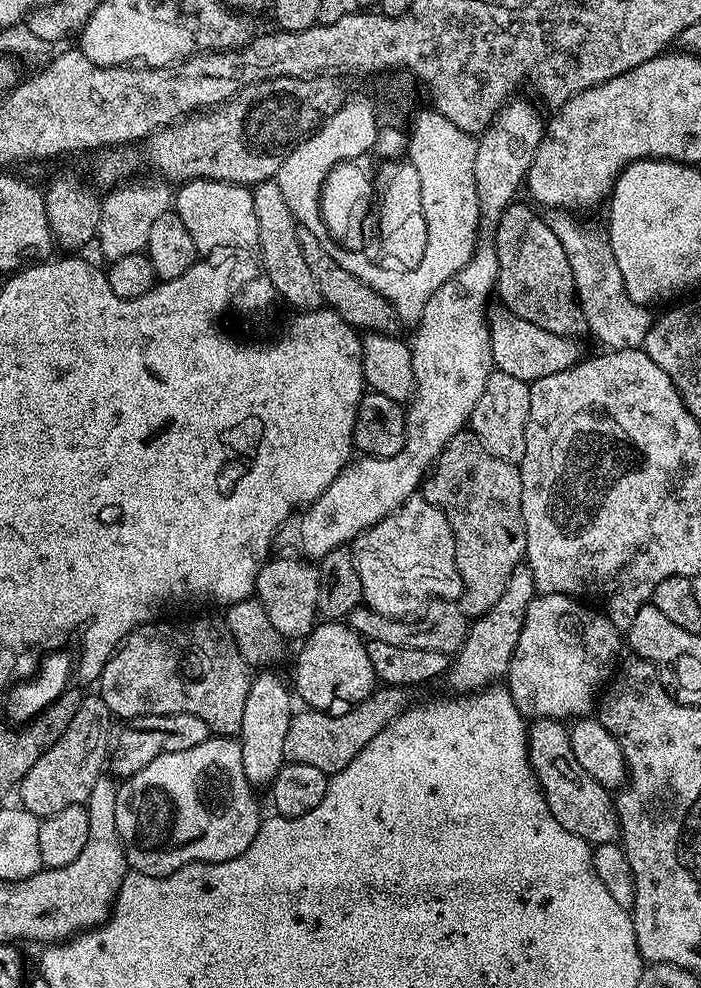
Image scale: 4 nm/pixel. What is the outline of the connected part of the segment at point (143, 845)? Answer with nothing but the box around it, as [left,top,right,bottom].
[114,735,262,876]

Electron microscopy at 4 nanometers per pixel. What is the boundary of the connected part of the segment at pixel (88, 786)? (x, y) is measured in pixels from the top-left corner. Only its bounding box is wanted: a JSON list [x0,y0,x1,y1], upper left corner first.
[18,694,114,818]

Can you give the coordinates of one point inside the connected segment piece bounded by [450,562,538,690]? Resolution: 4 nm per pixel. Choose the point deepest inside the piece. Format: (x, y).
(484, 656)

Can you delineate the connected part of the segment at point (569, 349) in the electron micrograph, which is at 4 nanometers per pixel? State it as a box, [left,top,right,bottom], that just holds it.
[488,304,580,382]

